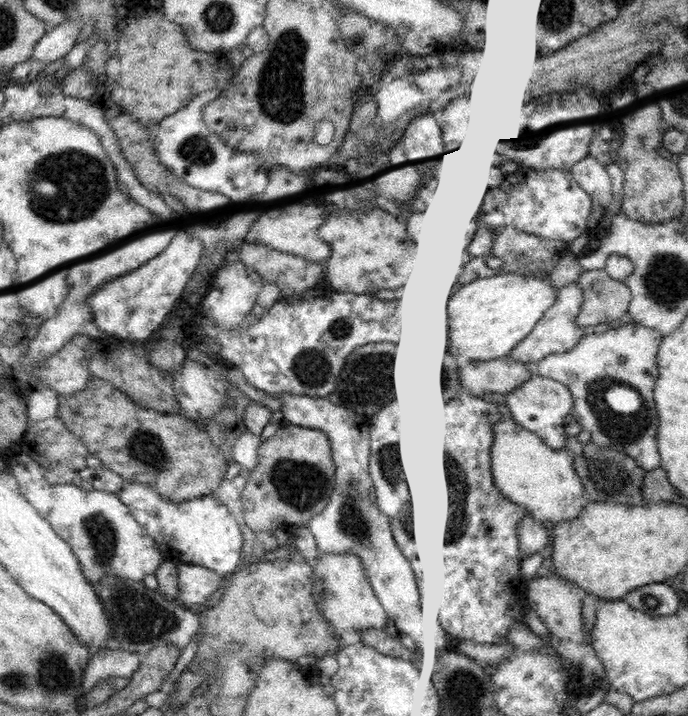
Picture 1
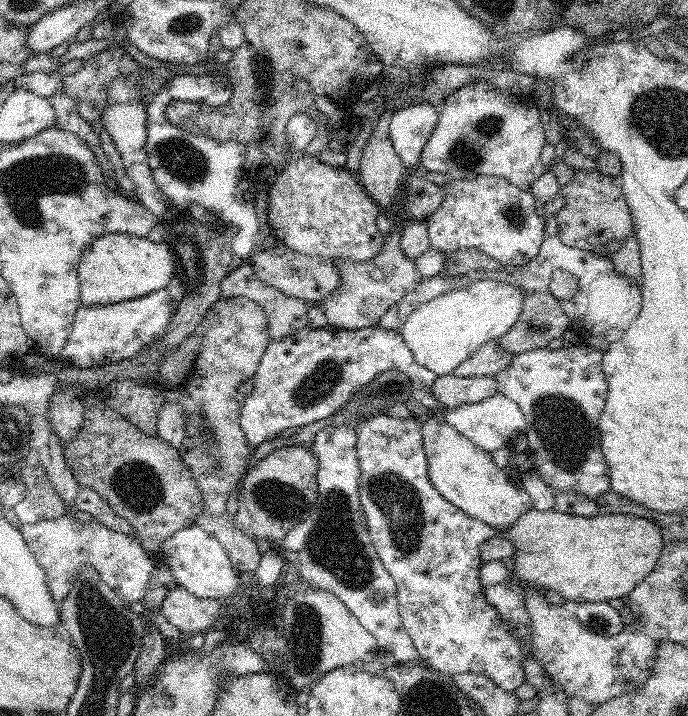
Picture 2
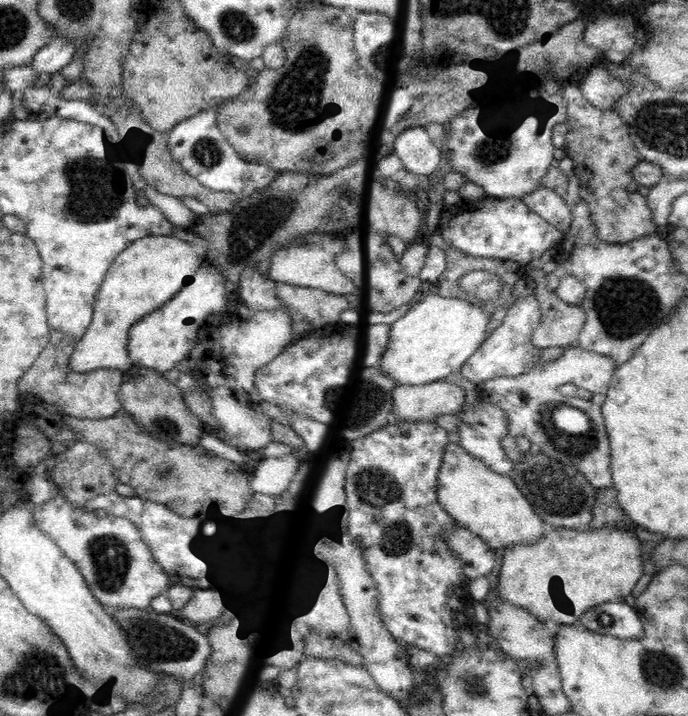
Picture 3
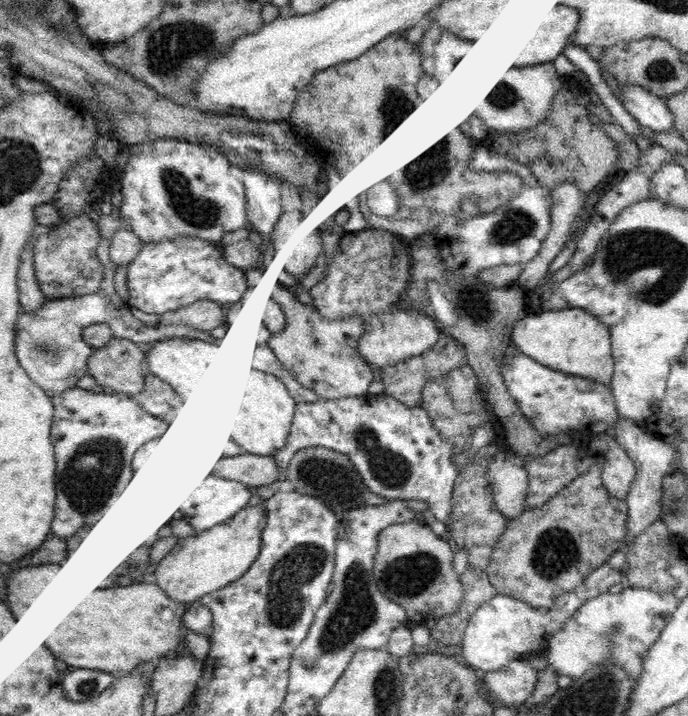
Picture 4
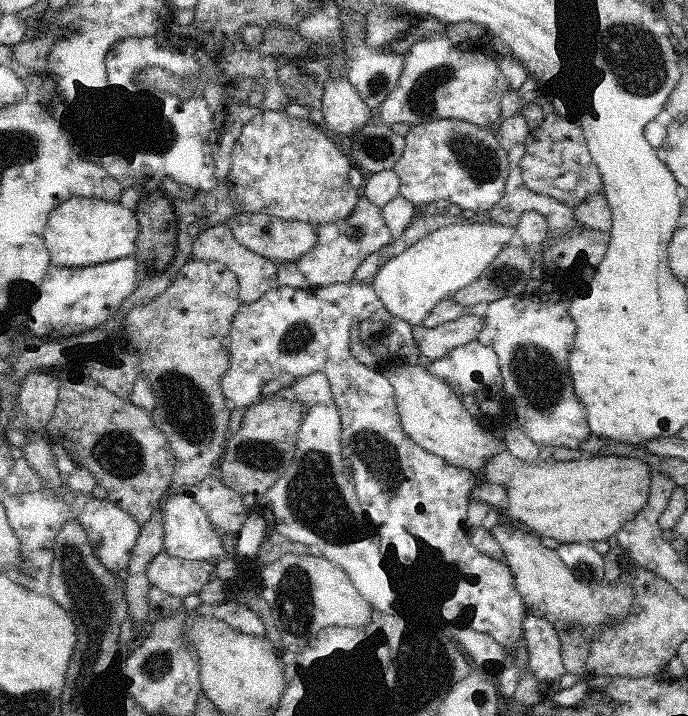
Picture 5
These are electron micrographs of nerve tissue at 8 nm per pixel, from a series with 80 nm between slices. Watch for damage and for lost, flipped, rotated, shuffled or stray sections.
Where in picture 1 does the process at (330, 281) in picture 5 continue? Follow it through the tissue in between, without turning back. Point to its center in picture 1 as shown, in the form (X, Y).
(373, 252)

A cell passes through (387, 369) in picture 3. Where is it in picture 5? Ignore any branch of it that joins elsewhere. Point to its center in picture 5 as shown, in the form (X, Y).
(439, 265)

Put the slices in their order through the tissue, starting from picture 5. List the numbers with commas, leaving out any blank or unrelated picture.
5, 2, 4, 1, 3

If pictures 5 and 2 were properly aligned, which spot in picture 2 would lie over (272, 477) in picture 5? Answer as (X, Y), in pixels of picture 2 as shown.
(292, 519)

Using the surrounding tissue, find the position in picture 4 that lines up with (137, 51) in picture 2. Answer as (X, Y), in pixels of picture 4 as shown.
(553, 122)

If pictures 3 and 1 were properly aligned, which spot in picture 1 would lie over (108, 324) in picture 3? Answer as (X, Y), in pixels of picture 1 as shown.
(78, 294)

